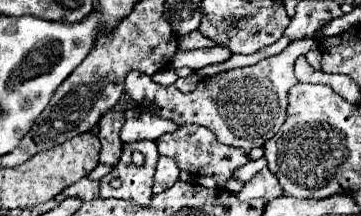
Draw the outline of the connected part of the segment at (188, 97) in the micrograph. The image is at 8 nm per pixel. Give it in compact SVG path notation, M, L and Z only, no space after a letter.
M300 39L300 41L292 41L282 53L272 55L262 59L256 65L250 67L240 67L240 69L230 69L212 77L204 77L198 81L198 87L192 93L180 93L174 85L172 87L162 87L158 83L154 83L148 75L142 75L142 71L130 71L126 77L126 95L132 97L134 103L138 105L148 105L148 103L156 103L156 115L164 117L164 109L168 113L168 119L174 123L196 123L202 127L208 127L216 139L224 145L232 145L232 147L242 147L242 149L252 149L252 147L262 147L268 139L272 139L278 129L282 127L284 119L286 119L286 109L288 109L288 91L290 87L294 87L298 83L298 79L294 77L294 61L302 55L308 53L310 49L316 49L318 41L316 39Z

